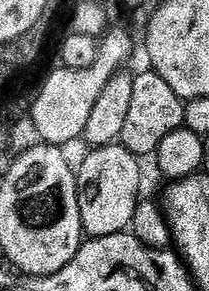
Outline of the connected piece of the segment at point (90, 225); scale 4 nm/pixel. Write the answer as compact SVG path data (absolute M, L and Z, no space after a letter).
M121 144L100 146L91 149L89 153L76 166L82 233L87 239L127 233L133 227L136 208L143 197L143 163Z

